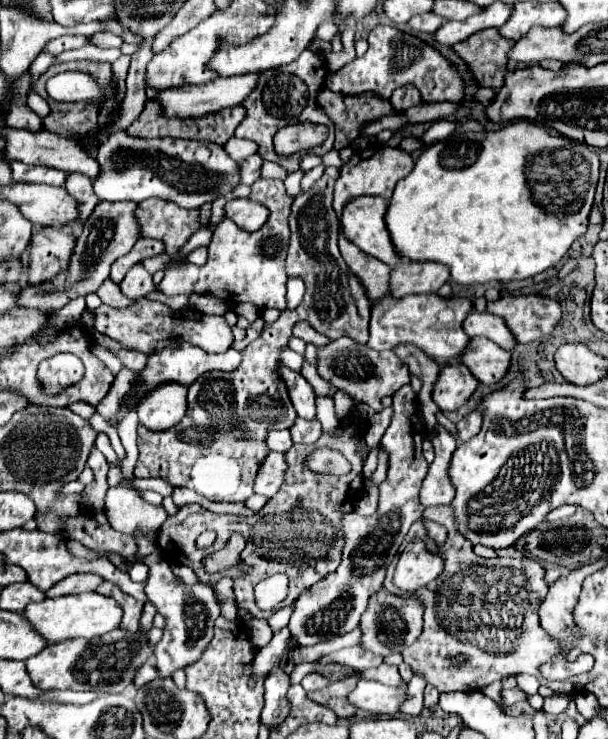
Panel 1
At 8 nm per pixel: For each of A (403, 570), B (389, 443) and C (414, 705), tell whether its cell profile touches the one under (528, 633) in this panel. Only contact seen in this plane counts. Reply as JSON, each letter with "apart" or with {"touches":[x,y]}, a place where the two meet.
{"A":{"touches":[398,561]},"B":{"touches":[399,547]},"C":{"touches":[422,677]}}

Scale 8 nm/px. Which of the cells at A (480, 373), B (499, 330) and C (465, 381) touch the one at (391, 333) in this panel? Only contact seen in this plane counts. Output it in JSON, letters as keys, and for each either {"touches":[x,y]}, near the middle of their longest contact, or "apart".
{"A":{"touches":[463,350]},"B":{"touches":[462,322]},"C":{"touches":[448,362]}}

